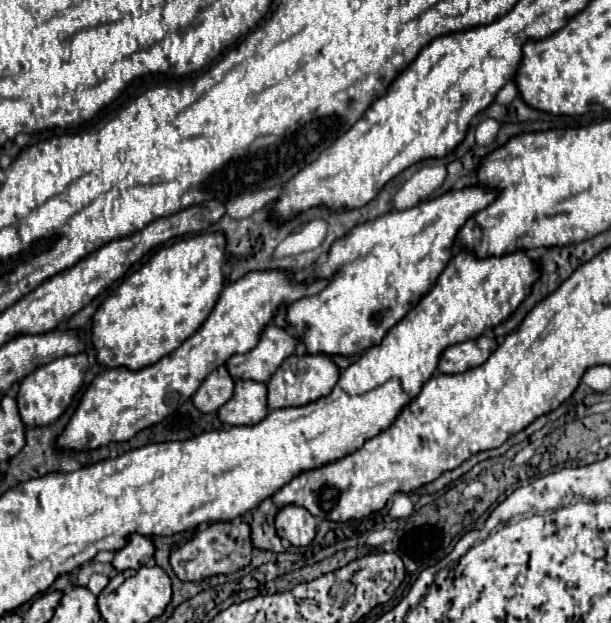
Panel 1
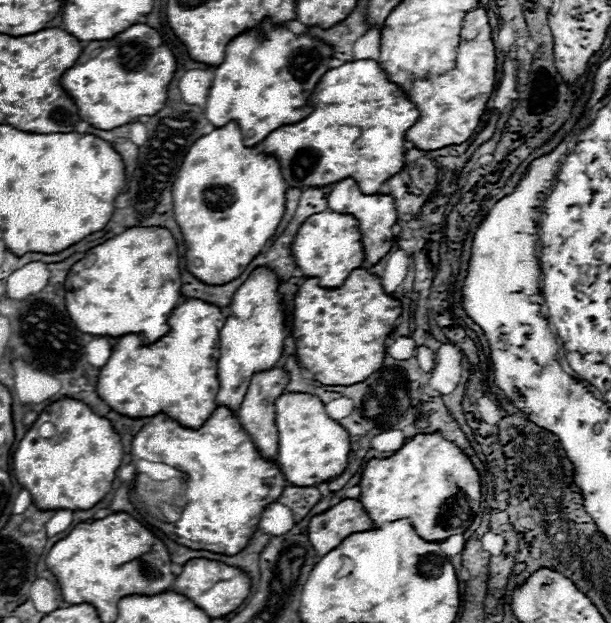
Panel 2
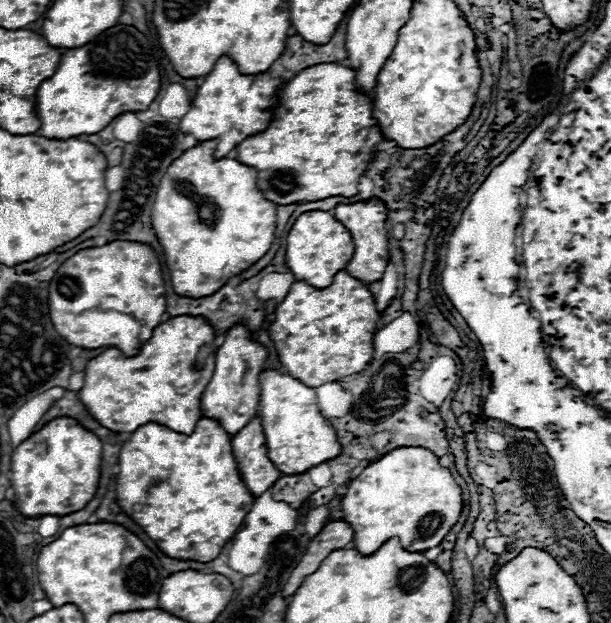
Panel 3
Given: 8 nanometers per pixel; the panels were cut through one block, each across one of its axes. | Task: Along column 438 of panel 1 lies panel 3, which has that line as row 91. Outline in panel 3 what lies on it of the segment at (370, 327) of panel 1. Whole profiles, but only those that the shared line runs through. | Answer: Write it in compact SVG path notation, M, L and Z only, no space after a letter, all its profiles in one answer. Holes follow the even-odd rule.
M222 56L214 70L206 76L204 84L198 88L190 110L180 120L180 130L184 134L192 134L198 142L218 140L214 158L224 158L238 142L244 138L262 132L272 116L272 108L276 104L276 90L280 84L288 80L284 78L270 78L268 72L256 76L244 76L238 72L238 66L228 58Z

